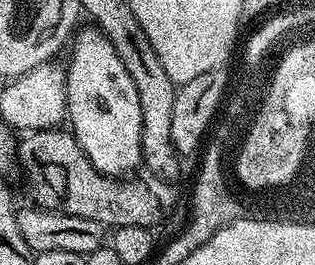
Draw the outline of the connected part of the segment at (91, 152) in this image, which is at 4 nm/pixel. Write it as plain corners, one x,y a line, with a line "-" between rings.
91,24
81,30
74,35
69,46
71,59
65,62
69,129
97,172
111,178
134,175
131,173
140,169
143,160
143,121
141,102
137,100
137,87
133,85
129,72
125,72
121,56
117,56
117,51
113,44
109,44
107,37

